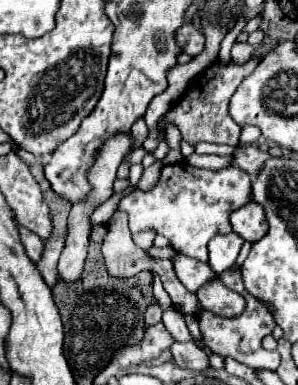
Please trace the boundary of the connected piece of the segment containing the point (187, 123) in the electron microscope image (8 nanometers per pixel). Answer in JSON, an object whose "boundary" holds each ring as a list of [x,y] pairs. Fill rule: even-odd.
{"boundary":[[[254,55],[244,65],[236,65],[232,61],[230,63],[216,61],[210,67],[206,67],[202,73],[198,73],[190,81],[186,93],[178,99],[178,103],[174,107],[170,107],[170,111],[166,111],[162,115],[162,125],[156,125],[158,137],[164,139],[166,127],[172,123],[172,125],[176,125],[180,129],[182,139],[186,143],[190,143],[192,147],[196,147],[196,143],[200,143],[200,141],[206,141],[206,143],[224,143],[224,145],[236,147],[238,141],[240,141],[242,127],[228,115],[228,99],[232,97],[232,93],[236,91],[236,87],[240,85],[240,81],[256,69],[256,65],[260,63],[260,59],[262,59],[262,55]]]}

